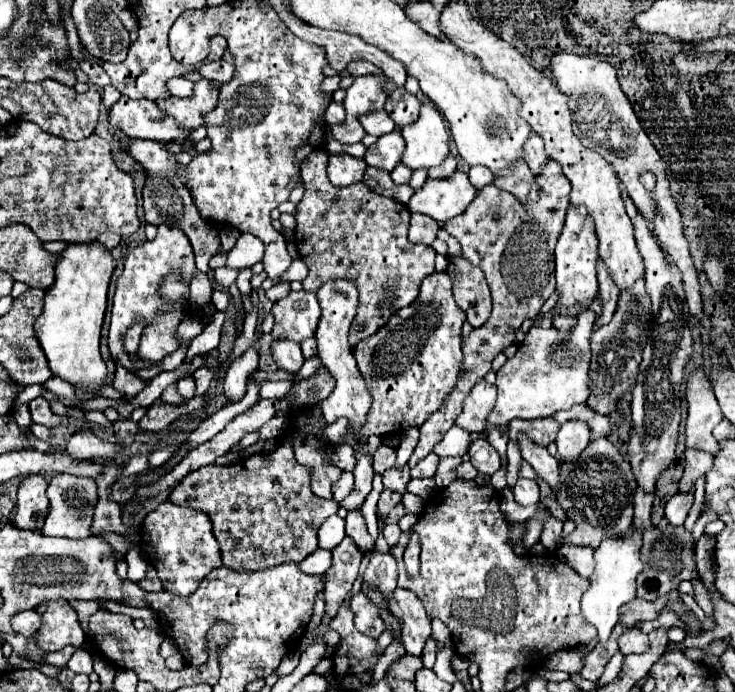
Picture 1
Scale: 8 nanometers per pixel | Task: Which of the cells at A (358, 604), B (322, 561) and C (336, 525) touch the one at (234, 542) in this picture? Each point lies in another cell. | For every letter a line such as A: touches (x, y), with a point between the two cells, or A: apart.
A: apart
B: touches (309, 554)
C: touches (319, 527)

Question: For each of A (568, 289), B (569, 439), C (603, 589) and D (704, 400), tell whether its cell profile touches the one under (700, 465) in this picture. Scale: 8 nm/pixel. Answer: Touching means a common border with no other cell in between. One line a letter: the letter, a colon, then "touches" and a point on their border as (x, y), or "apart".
A: apart
B: apart
C: apart
D: touches (701, 450)

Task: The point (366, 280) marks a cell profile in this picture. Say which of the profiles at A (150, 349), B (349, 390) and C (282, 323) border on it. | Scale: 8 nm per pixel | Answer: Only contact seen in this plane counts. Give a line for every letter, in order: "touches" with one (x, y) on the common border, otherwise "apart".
A: apart
B: touches (357, 305)
C: touches (309, 291)

